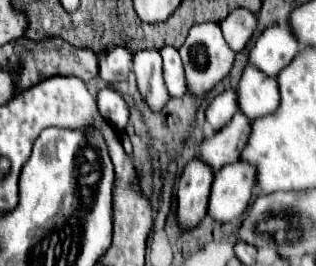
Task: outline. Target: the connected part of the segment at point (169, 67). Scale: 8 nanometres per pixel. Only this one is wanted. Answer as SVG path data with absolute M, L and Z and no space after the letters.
M163 47L161 57L163 57L163 69L165 69L165 85L171 93L171 97L187 95L185 69L183 69L179 51L175 47Z

